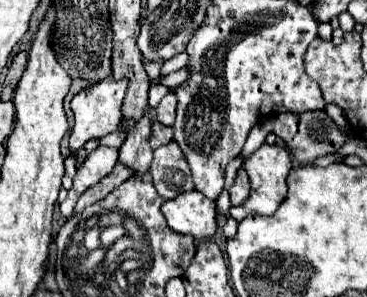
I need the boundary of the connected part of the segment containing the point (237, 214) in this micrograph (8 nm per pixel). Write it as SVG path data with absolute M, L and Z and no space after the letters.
M263 143L245 163L243 169L247 171L249 179L251 179L251 195L249 199L241 205L241 207L231 207L229 209L229 217L233 217L235 221L243 221L249 213L261 213L261 215L271 215L277 211L279 203L287 197L287 175L293 167L291 155L285 147L281 145L269 145Z

